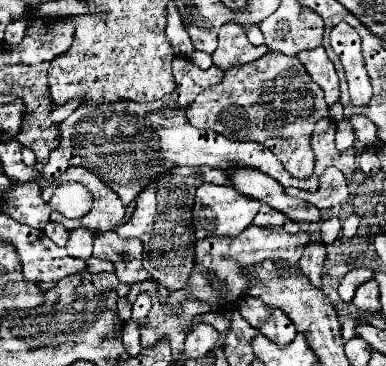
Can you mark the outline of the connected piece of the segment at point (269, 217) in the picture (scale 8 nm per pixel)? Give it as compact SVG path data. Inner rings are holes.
M262 204L258 216L254 218L254 224L258 224L258 226L268 226L268 228L270 228L270 226L278 226L278 228L284 228L286 232L290 232L290 234L300 232L300 224L298 224L298 222L290 220L288 216L280 214L278 210L270 208L268 204Z

